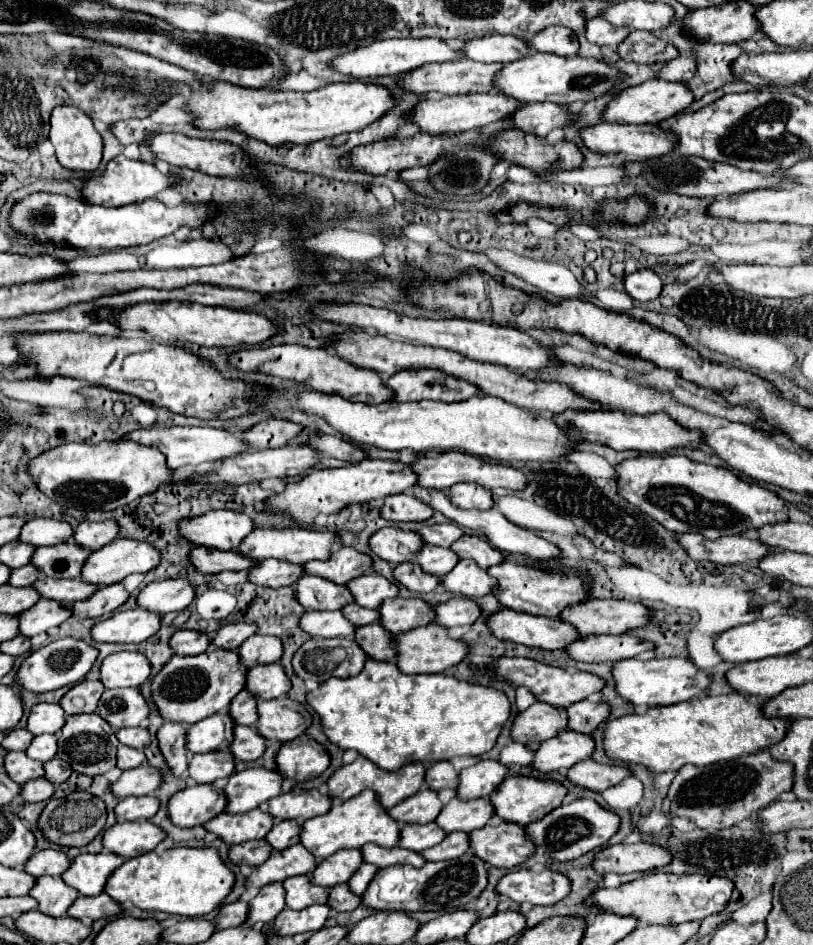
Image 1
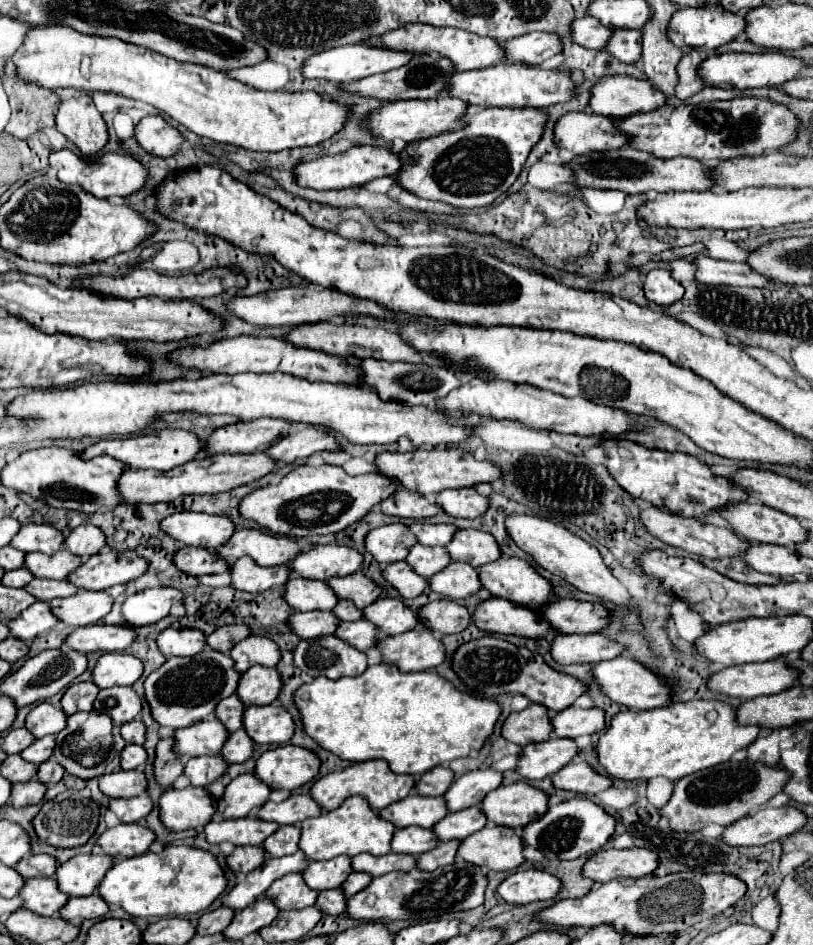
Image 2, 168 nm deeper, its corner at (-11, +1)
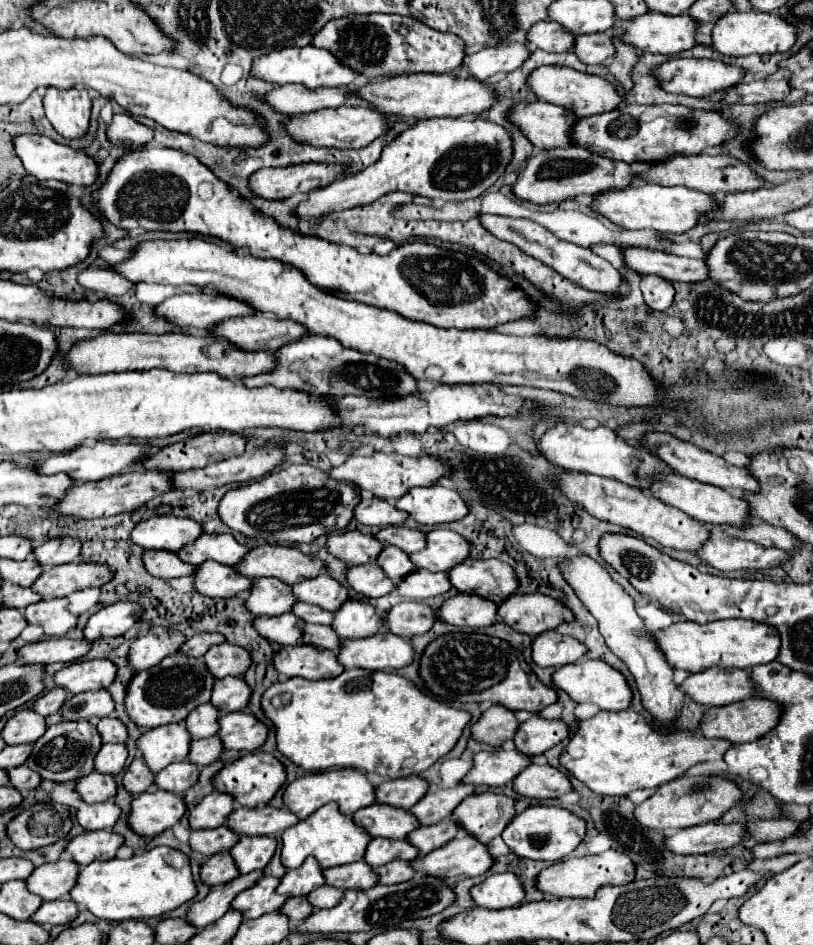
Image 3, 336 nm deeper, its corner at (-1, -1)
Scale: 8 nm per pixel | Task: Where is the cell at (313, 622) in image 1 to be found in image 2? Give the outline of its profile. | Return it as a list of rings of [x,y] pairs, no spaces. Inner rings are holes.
[[[311,610],[291,614],[291,630],[299,638],[317,638],[325,634],[335,634],[341,620],[329,610]]]

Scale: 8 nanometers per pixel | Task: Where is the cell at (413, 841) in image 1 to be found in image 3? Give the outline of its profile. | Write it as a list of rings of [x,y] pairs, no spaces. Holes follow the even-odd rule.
[[[373,838],[369,844],[367,844],[367,850],[365,850],[365,856],[363,860],[371,866],[371,868],[377,868],[377,866],[383,866],[391,860],[411,860],[419,854],[417,848],[413,848],[407,840],[397,840],[397,842],[389,842],[387,838]]]

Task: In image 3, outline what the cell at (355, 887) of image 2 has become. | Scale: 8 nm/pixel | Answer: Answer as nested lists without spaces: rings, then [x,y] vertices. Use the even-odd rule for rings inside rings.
[[[321,886],[317,890],[313,890],[307,900],[315,910],[323,910],[323,908],[333,908],[339,904],[343,892],[341,890],[331,890],[329,886]]]

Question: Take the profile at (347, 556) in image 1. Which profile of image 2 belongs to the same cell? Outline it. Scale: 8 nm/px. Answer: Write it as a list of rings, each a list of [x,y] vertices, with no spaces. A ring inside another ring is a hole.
[[[329,544],[313,546],[311,550],[299,554],[291,564],[295,574],[311,580],[329,580],[335,576],[349,576],[363,566],[363,556],[355,548]]]

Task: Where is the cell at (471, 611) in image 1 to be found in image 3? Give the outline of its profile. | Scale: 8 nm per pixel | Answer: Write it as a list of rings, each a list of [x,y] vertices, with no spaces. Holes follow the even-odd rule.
[[[413,600],[401,602],[381,616],[383,628],[401,638],[413,638],[417,634],[425,634],[427,630],[431,630],[435,620],[437,620],[435,610],[431,610],[423,602]]]

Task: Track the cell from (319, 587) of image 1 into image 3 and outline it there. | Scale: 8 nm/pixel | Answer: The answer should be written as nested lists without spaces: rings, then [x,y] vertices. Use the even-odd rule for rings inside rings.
[[[255,578],[245,606],[255,616],[279,616],[289,612],[295,602],[297,598],[293,598],[291,586],[275,578]]]

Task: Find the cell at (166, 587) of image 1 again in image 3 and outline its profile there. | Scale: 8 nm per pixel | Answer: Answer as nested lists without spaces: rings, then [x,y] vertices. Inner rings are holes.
[[[115,602],[113,606],[105,606],[89,618],[83,636],[89,642],[121,636],[135,622],[137,622],[137,606],[133,606],[131,602]]]

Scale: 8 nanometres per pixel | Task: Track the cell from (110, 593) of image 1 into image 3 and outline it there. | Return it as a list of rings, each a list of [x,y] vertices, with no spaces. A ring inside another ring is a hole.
[[[49,598],[39,600],[23,610],[23,616],[29,624],[37,624],[45,630],[47,636],[61,638],[77,624],[77,616],[67,610],[67,598]]]

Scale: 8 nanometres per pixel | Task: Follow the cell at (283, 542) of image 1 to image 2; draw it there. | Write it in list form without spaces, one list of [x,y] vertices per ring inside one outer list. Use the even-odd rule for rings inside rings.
[[[255,528],[237,530],[235,536],[219,548],[219,554],[229,562],[239,560],[241,556],[251,556],[261,566],[289,564],[301,552],[303,550],[297,540]]]

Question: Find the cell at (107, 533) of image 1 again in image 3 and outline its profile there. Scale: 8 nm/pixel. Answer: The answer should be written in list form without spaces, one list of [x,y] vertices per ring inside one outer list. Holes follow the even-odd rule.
[[[53,538],[33,548],[33,558],[41,566],[57,566],[57,564],[69,564],[75,562],[81,552],[81,546],[75,538]]]

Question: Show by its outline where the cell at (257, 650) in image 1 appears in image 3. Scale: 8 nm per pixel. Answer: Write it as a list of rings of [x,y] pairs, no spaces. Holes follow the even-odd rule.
[[[223,642],[219,646],[213,646],[203,656],[207,670],[215,678],[225,676],[241,676],[245,674],[245,666],[249,666],[249,654],[241,650],[241,646],[233,646],[229,642]]]

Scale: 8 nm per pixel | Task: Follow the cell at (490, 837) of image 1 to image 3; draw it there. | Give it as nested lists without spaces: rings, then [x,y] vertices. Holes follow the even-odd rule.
[[[461,830],[453,842],[413,858],[413,870],[417,874],[435,876],[441,880],[453,880],[457,876],[481,876],[493,866],[493,858],[487,846],[477,842],[471,834]]]

